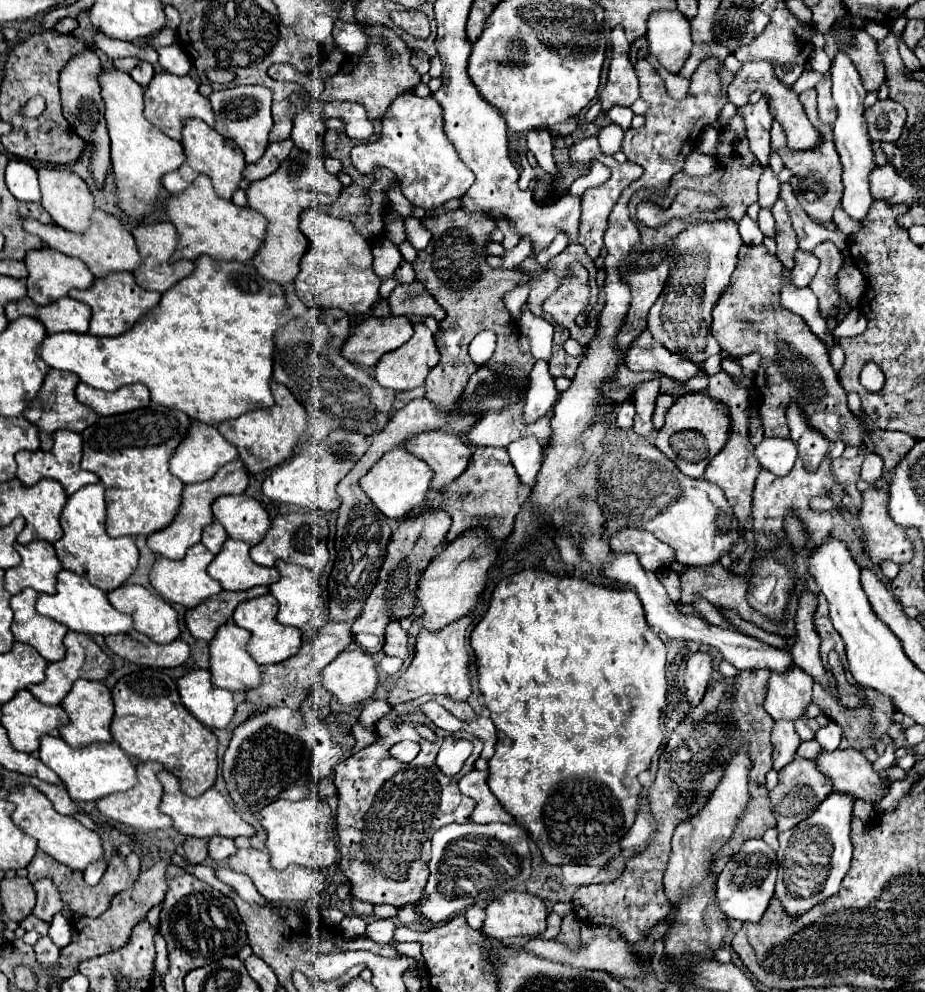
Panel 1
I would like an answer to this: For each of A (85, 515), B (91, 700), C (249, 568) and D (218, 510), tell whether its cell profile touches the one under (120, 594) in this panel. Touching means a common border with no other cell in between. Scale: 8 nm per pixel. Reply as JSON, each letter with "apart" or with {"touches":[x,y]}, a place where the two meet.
{"A":{"touches":[115,588]},"B":"apart","C":"apart","D":"apart"}

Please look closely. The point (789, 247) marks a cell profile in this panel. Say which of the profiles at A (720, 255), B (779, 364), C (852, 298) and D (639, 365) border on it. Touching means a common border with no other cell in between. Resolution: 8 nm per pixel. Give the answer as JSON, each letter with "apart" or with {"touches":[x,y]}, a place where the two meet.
{"A":"apart","B":{"touches":[780,262]},"C":"apart","D":"apart"}

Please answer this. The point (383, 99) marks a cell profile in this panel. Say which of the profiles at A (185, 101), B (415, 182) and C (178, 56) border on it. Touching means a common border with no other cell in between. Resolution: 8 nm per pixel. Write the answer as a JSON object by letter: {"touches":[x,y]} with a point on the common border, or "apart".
{"A":"apart","B":{"touches":[392,101]},"C":"apart"}

